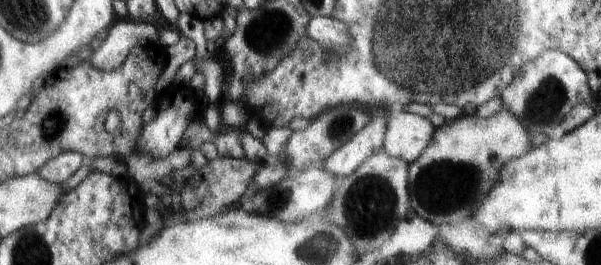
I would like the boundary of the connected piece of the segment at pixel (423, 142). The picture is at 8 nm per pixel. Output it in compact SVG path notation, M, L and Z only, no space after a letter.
M401 109L387 114L386 136L382 149L388 156L413 163L432 142L436 127L424 116Z

